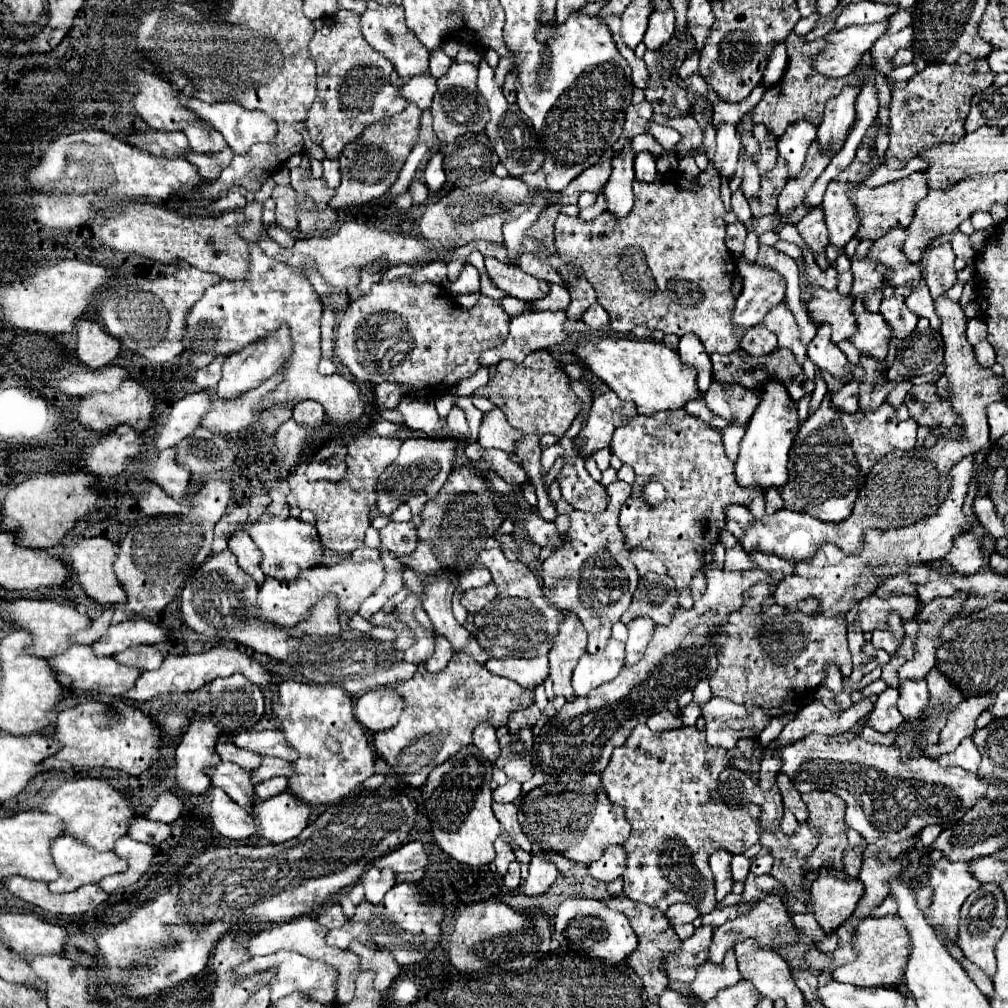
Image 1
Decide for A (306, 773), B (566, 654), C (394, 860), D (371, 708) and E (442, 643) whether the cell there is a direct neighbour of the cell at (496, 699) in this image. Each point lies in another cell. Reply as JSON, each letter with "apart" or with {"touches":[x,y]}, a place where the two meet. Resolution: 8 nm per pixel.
{"A":{"touches":[372,746]},"B":"apart","C":"apart","D":{"touches":[400,714]},"E":{"touches":[444,668]}}

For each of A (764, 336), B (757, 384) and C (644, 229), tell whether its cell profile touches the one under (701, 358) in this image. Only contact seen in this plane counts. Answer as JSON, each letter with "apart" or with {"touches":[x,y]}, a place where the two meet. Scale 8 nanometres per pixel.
{"A":"apart","B":{"touches":[712,365]},"C":{"touches":[698,339]}}

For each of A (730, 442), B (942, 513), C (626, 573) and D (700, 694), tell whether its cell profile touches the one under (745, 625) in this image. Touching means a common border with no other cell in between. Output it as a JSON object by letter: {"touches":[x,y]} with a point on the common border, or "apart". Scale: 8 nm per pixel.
{"A":"apart","B":{"touches":[802,600]},"C":"apart","D":{"touches":[710,687]}}

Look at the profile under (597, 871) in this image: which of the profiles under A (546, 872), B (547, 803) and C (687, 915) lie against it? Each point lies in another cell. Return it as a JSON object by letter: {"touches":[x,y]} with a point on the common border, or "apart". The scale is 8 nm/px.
{"A":"apart","B":{"touches":[604,852]},"C":"apart"}

